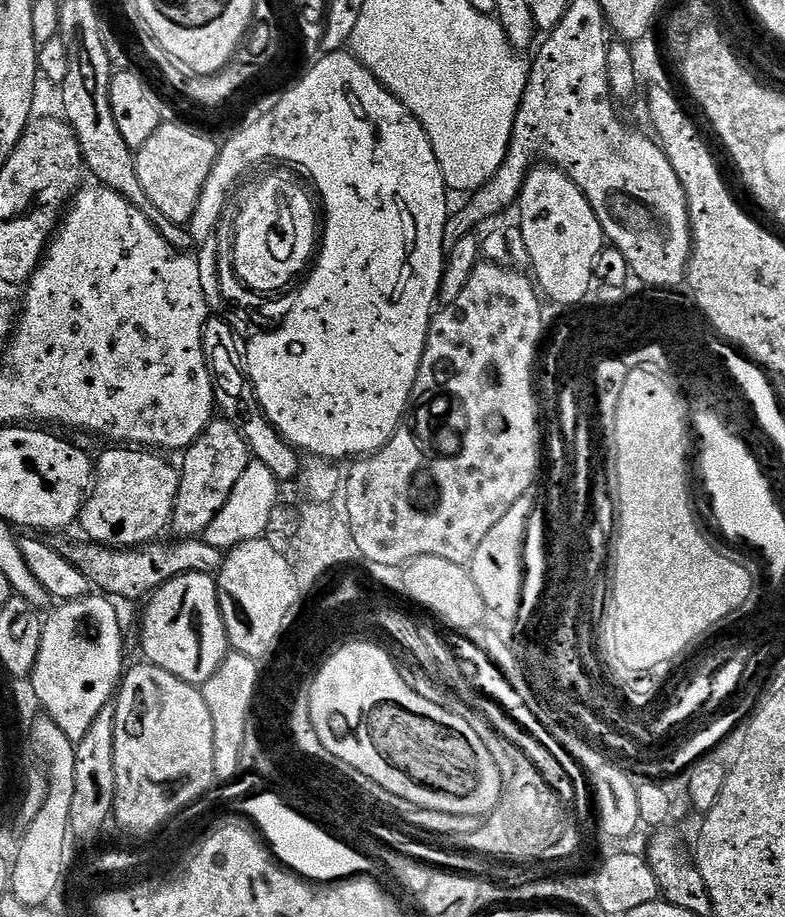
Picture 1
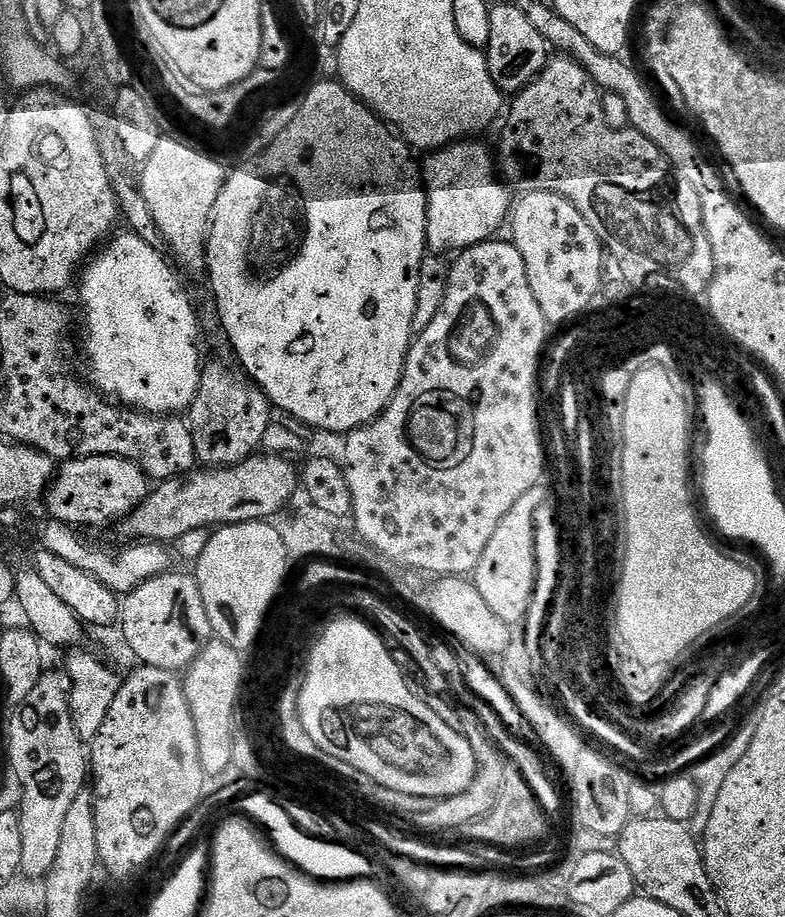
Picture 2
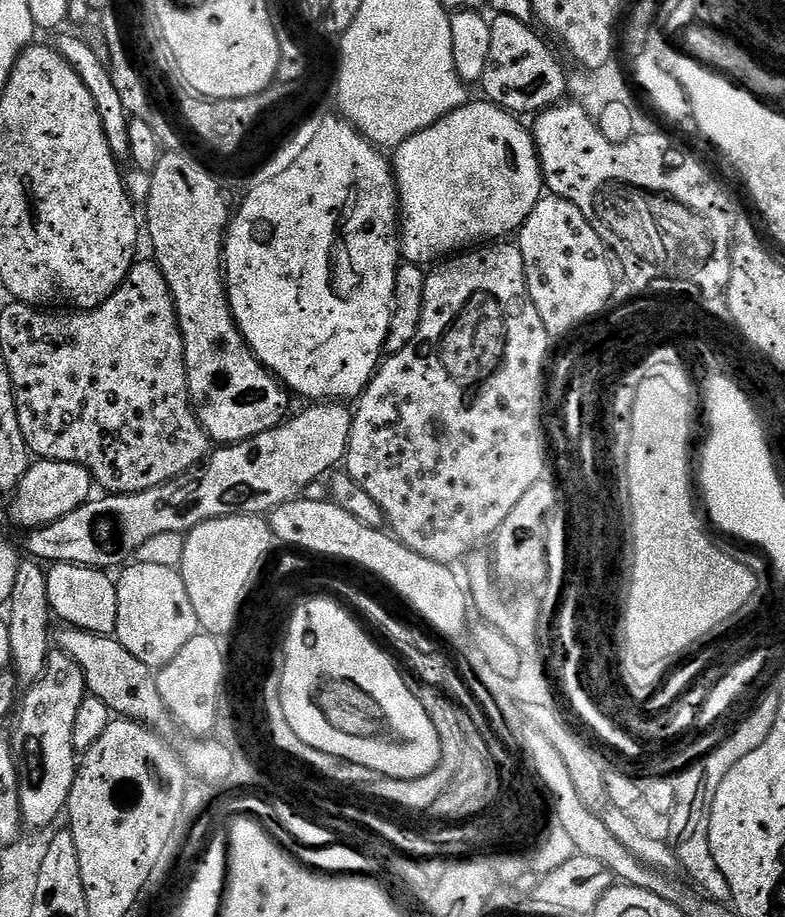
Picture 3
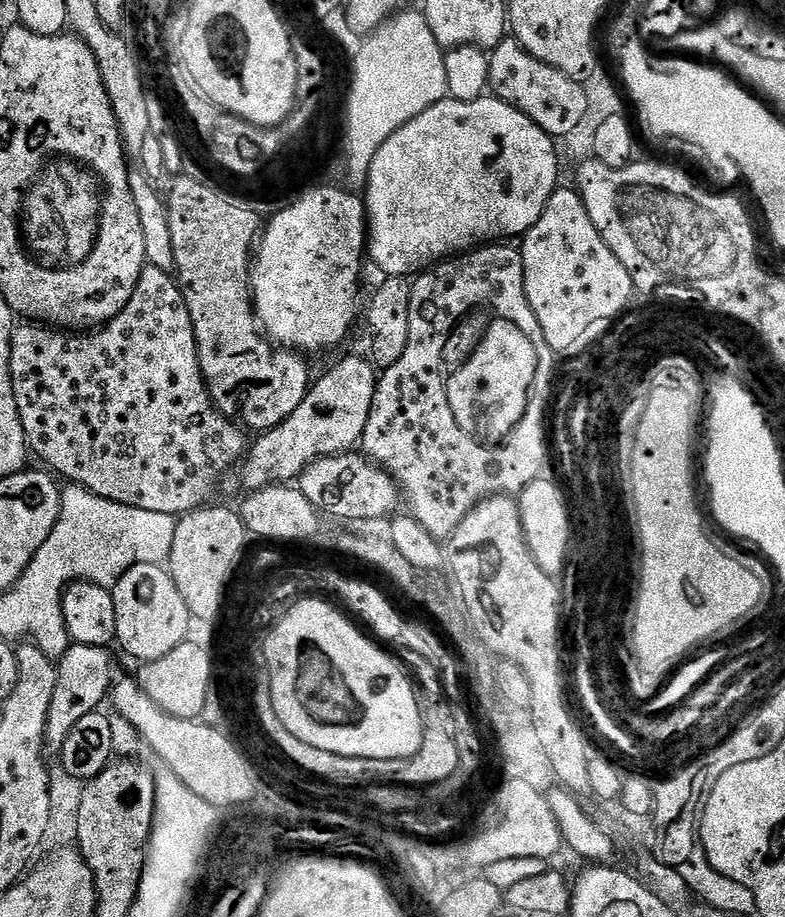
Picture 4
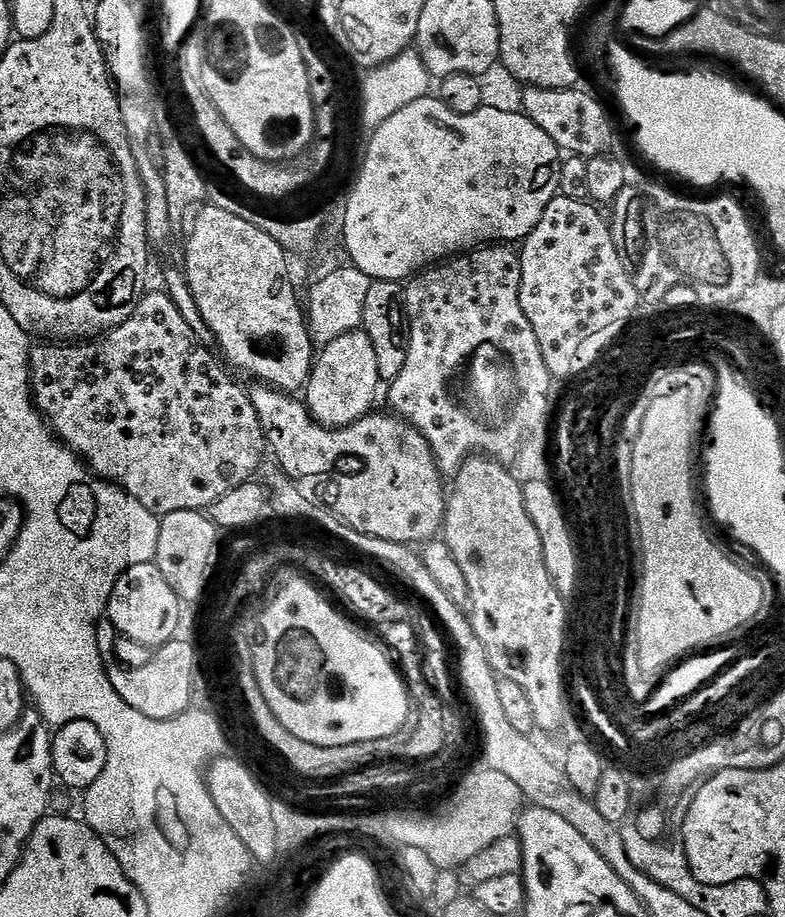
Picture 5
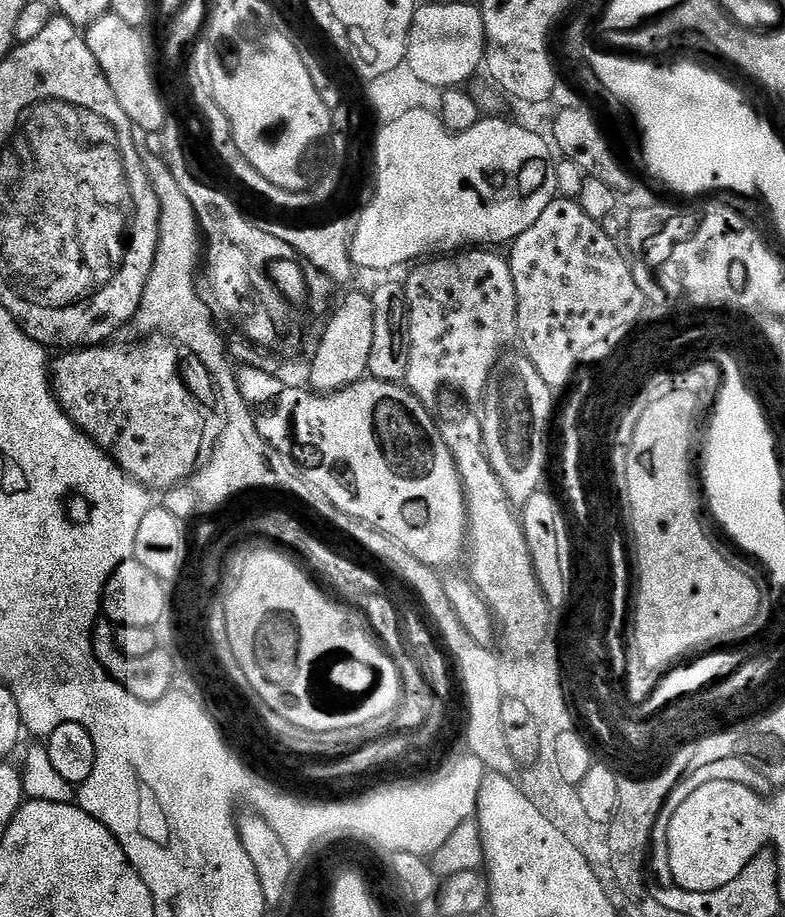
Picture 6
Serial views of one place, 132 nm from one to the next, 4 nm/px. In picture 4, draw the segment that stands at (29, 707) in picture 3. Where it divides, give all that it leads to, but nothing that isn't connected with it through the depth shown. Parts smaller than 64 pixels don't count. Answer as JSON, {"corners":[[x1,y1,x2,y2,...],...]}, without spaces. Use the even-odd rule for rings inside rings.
{"corners":[[69,643,62,662,57,663,56,666,54,702,48,711,49,726,44,734,44,743,49,749,59,750,78,720,86,717,89,710,99,709,101,707,99,704,109,699,112,685,118,676,116,664,112,661,110,653,108,648],[68,696,72,696,73,702,80,708,68,708]]}

